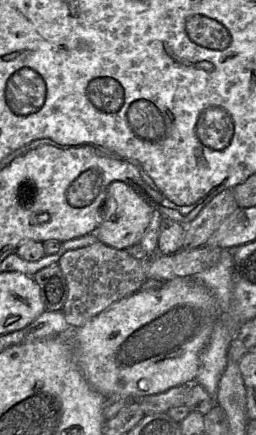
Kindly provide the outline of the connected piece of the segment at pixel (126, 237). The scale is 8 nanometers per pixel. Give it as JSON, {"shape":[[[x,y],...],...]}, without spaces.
{"shape":[[[113,181],[108,193],[115,201],[115,212],[95,231],[97,239],[116,249],[130,249],[139,244],[154,208],[132,186]]]}

